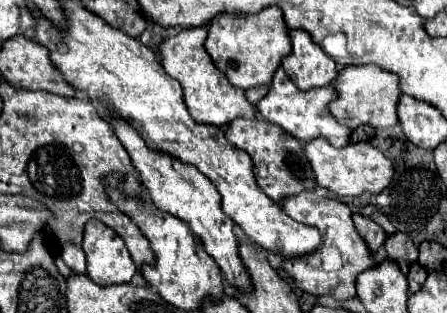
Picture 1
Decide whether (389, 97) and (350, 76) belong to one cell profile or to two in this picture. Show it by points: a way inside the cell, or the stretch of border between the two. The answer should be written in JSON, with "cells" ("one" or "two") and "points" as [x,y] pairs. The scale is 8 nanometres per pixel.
{"cells":"one","points":[[390,88]]}

